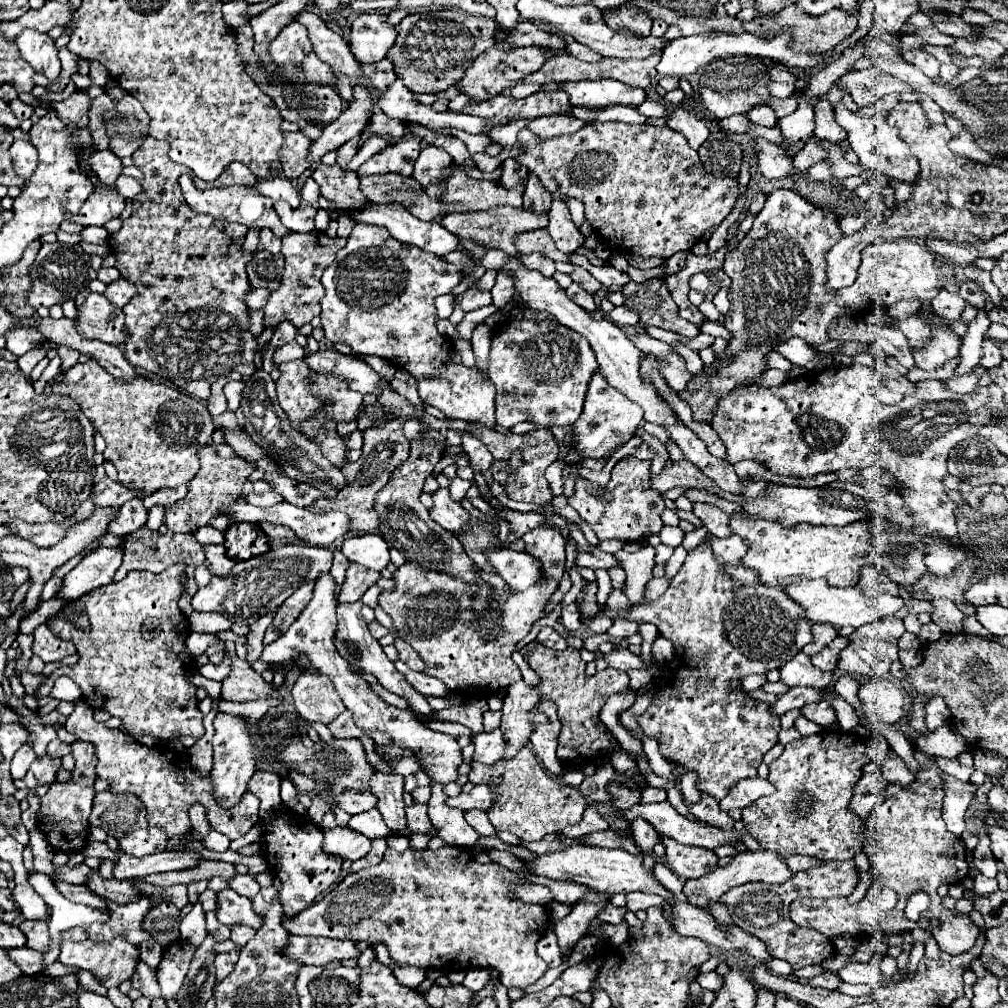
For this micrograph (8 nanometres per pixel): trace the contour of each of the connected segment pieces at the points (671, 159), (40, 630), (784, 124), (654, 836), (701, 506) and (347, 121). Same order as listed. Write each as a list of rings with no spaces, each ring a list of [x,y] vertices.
[[[595,121],[573,135],[561,135],[547,141],[535,141],[535,135],[529,129],[521,129],[519,141],[525,145],[519,163],[527,165],[531,173],[537,173],[549,193],[579,199],[585,205],[585,219],[593,225],[601,243],[611,251],[635,253],[645,259],[669,259],[679,251],[689,251],[709,227],[719,225],[729,215],[737,199],[737,179],[719,179],[705,173],[697,151],[687,145],[681,133],[669,127]]]
[[[39,625],[35,629],[35,641],[33,641],[33,653],[37,657],[41,657],[45,663],[51,661],[59,661],[65,655],[75,655],[75,645],[71,641],[61,641],[57,639],[57,635],[51,633],[51,629],[47,625]]]
[[[801,101],[801,105],[797,107],[795,113],[791,113],[789,117],[779,119],[779,129],[781,129],[781,147],[785,149],[785,153],[789,153],[789,157],[795,157],[807,143],[807,137],[813,133],[815,129],[815,119],[813,119],[813,105],[805,105]]]
[[[641,819],[631,823],[631,835],[633,835],[637,847],[645,855],[651,855],[653,853],[653,845],[659,841],[659,833],[653,829],[653,825],[649,825],[647,821],[641,821]]]
[[[695,503],[693,513],[703,521],[703,525],[707,527],[707,531],[711,535],[715,535],[715,537],[729,537],[731,535],[729,515],[723,513],[721,509],[705,505],[705,503]]]
[[[355,87],[353,91],[355,91],[355,101],[349,105],[349,109],[343,111],[337,121],[327,125],[321,137],[311,143],[311,149],[309,149],[311,165],[319,163],[325,153],[337,151],[343,143],[347,143],[351,137],[359,135],[365,129],[367,119],[371,115],[371,107],[375,103],[367,97],[367,89]]]

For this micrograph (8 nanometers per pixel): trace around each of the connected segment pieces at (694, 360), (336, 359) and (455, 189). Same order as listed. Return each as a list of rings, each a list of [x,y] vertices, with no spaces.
[[[681,343],[681,345],[677,345],[675,347],[675,351],[687,361],[687,367],[689,367],[689,373],[695,377],[697,373],[701,373],[701,369],[703,369],[703,363],[701,363],[701,359],[699,359],[699,353],[697,351],[693,351],[693,349],[689,349],[685,343]]]
[[[317,351],[313,355],[305,355],[303,359],[317,373],[347,379],[349,387],[359,393],[381,393],[379,383],[383,379],[365,361],[339,355],[337,351]]]
[[[457,171],[449,177],[449,185],[443,203],[449,205],[447,213],[473,213],[487,211],[493,207],[521,207],[525,193],[525,185],[517,185],[517,189],[501,189],[501,185],[491,181],[477,181],[467,177],[463,171]]]

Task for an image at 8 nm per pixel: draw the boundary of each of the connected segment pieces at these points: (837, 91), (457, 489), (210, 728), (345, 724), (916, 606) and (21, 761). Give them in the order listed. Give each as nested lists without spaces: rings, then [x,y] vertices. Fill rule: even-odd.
[[[833,85],[831,89],[823,97],[817,97],[817,101],[819,100],[828,100],[830,103],[837,103],[837,101],[841,101],[841,103],[845,103],[851,111],[855,111],[855,109],[859,109],[855,101],[853,101],[853,97],[847,93],[847,91],[843,91],[839,86]]]
[[[459,477],[451,479],[451,483],[449,483],[449,493],[451,493],[453,501],[461,501],[461,499],[465,497],[465,493],[467,493],[469,487],[471,487],[469,481],[463,481],[463,479],[459,479]]]
[[[213,701],[212,710],[203,718],[205,734],[193,745],[193,747],[189,747],[191,751],[187,749],[189,765],[191,765],[201,777],[207,777],[209,771],[211,771],[211,739],[213,739],[215,734],[213,720],[218,712],[218,701]],[[197,745],[199,745],[201,751],[197,751]]]
[[[343,711],[333,723],[327,725],[333,739],[361,739],[361,743],[365,743],[365,733],[355,725],[353,717],[349,711]]]
[[[905,595],[903,601],[905,601],[905,607],[895,613],[897,617],[905,617],[907,613],[915,613],[915,615],[925,613],[925,611],[931,613],[931,603],[929,603],[929,601],[919,601],[919,599],[913,599],[913,597],[909,597],[909,595]]]
[[[23,745],[21,749],[17,749],[17,753],[15,753],[13,761],[11,761],[11,777],[13,777],[13,779],[25,777],[27,769],[29,769],[29,765],[35,761],[35,757],[37,757],[37,755],[35,755],[35,751],[33,751],[31,745]]]

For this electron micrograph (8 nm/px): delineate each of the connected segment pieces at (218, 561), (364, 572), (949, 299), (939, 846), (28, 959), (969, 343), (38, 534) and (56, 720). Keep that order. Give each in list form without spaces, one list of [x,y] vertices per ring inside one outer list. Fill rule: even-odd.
[[[205,545],[203,549],[205,549],[205,557],[207,557],[207,565],[209,565],[211,573],[217,577],[225,577],[233,567],[233,561],[227,557],[225,547],[223,545]]]
[[[351,563],[349,569],[347,569],[347,577],[345,577],[345,583],[341,587],[341,595],[339,595],[339,601],[341,603],[355,603],[363,597],[363,593],[375,585],[377,581],[381,579],[381,573],[377,571],[371,571],[371,569],[365,569],[357,563]]]
[[[941,289],[935,299],[931,299],[931,307],[937,315],[949,319],[949,321],[959,321],[959,315],[965,307],[965,301],[959,295],[949,293],[947,289]]]
[[[933,761],[919,767],[913,785],[907,785],[907,787],[889,785],[887,787],[887,799],[881,805],[877,805],[873,809],[873,813],[869,815],[869,819],[865,821],[863,853],[869,857],[871,875],[873,875],[873,883],[869,887],[865,899],[859,901],[857,905],[849,905],[845,899],[795,899],[791,903],[791,919],[795,921],[795,925],[811,927],[811,929],[815,929],[827,937],[849,933],[849,935],[859,937],[859,939],[861,937],[863,939],[873,937],[879,933],[905,933],[905,931],[911,931],[915,927],[923,927],[923,929],[929,929],[933,933],[939,947],[943,951],[947,951],[949,955],[959,955],[959,953],[969,951],[975,945],[981,931],[969,921],[967,915],[955,917],[951,911],[945,911],[941,905],[941,897],[937,895],[937,887],[941,881],[963,881],[969,873],[969,865],[965,859],[965,843],[945,829],[945,821],[941,817],[941,811],[943,811],[943,779],[941,779],[941,769]],[[915,891],[927,893],[931,897],[931,905],[927,911],[923,911],[919,921],[909,921],[905,917],[905,901]],[[931,917],[941,919],[939,929],[929,925]]]
[[[21,947],[21,949],[13,949],[9,951],[11,959],[17,961],[17,965],[23,969],[25,975],[41,975],[45,965],[43,965],[43,955],[29,949],[29,947]]]
[[[979,309],[977,317],[973,319],[973,323],[969,323],[969,329],[963,337],[963,345],[959,349],[959,355],[961,355],[961,363],[959,367],[955,369],[957,375],[965,375],[965,373],[971,373],[973,367],[979,365],[979,359],[983,355],[981,351],[981,343],[983,343],[983,337],[987,333],[991,325],[991,319],[987,317],[987,311],[985,309]]]
[[[5,521],[5,527],[15,537],[23,537],[37,547],[51,547],[65,537],[71,523],[25,523],[25,521]]]
[[[34,710],[34,714],[40,719],[43,720],[44,724],[60,724],[65,726],[66,717],[59,713],[57,710],[53,710],[51,713],[46,715],[41,715],[39,711]]]

